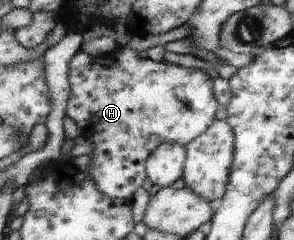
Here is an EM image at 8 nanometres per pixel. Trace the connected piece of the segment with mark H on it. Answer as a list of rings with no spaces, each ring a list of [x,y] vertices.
[[[123,47],[103,57],[93,57],[80,51],[70,63],[70,84],[72,90],[66,115],[77,123],[81,136],[93,143],[93,151],[89,154],[92,163],[87,171],[94,177],[99,189],[112,198],[130,200],[137,187],[141,187],[148,178],[146,163],[151,152],[167,142],[179,142],[184,146],[191,144],[214,124],[220,108],[214,81],[205,71],[142,59],[138,51]]]

